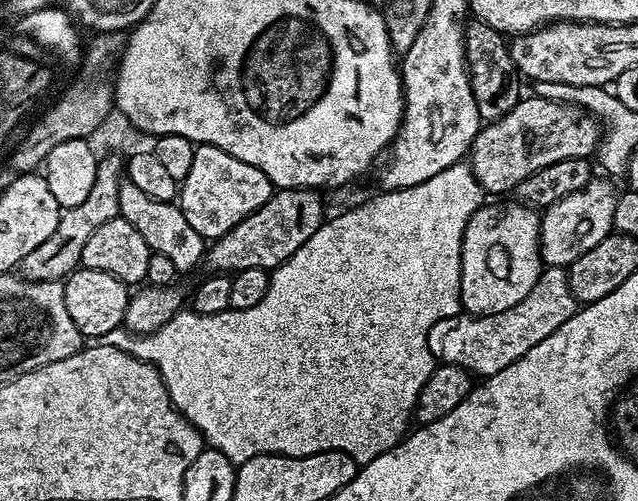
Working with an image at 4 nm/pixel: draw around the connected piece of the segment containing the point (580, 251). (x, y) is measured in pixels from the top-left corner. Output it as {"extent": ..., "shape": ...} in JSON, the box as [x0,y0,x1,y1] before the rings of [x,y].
{"extent":[540,179,618,266],"shape":[[[593,179],[586,183],[586,187],[582,187],[582,191],[566,195],[566,199],[558,199],[558,203],[543,210],[540,218],[540,260],[545,266],[570,266],[574,259],[578,259],[578,255],[586,255],[590,247],[602,243],[602,239],[613,232],[618,189],[612,186],[615,184],[611,180],[603,180]]]}

